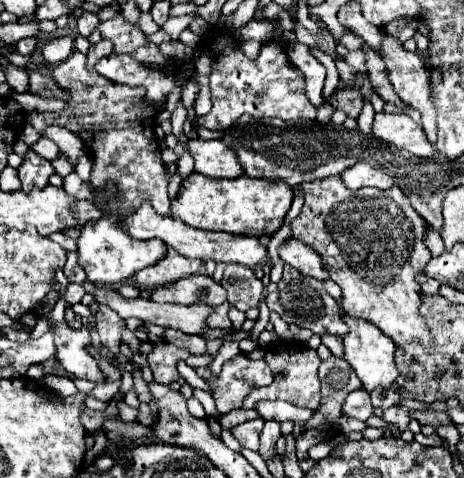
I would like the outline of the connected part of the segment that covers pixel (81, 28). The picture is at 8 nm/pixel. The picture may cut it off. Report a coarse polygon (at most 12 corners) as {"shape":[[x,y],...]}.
{"shape":[[84,12],[78,18],[78,32],[90,36],[100,24],[96,12]]}

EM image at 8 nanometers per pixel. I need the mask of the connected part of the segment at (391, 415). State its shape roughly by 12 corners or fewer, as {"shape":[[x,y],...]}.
{"shape":[[388,408],[382,420],[406,430],[410,424],[408,410]]}

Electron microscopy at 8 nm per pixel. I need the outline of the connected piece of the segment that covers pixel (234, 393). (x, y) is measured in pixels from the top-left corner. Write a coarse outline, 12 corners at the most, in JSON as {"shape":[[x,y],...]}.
{"shape":[[238,354],[220,376],[196,368],[212,390],[218,414],[240,408],[260,386],[272,384],[264,360]]}

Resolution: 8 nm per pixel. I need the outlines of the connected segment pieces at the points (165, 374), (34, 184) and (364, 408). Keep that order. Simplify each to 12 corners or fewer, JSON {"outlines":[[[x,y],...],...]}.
{"outlines":[[[172,344],[154,346],[148,366],[162,384],[178,380],[176,362],[186,350]],[[28,150],[18,176],[22,190],[48,186],[54,168]],[[364,388],[350,392],[342,414],[366,422],[374,414]]]}

